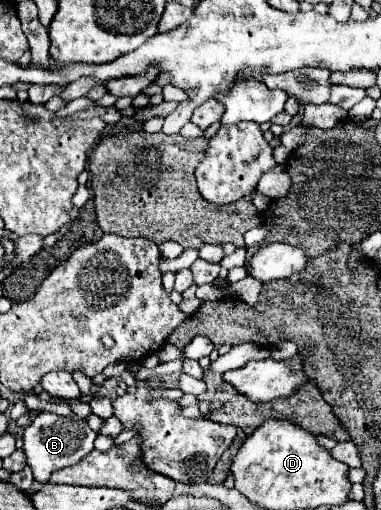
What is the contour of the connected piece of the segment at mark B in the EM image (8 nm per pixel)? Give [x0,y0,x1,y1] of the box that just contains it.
[24,413,96,483]

